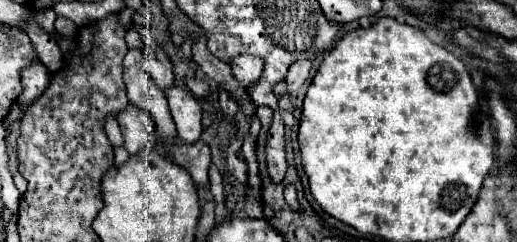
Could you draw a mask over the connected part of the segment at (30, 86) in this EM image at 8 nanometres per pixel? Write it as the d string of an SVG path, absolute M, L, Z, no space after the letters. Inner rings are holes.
M34 61L32 65L22 69L20 79L22 79L22 93L18 97L18 103L22 107L30 107L46 91L50 83L50 71L42 61Z

